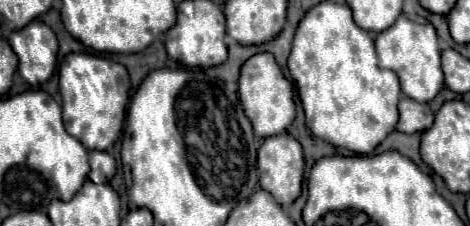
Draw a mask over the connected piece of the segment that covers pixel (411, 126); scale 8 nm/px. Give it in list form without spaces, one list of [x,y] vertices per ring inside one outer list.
[[[401,98],[399,122],[397,122],[399,132],[407,132],[407,134],[423,132],[431,124],[433,124],[433,110],[429,108],[429,104],[421,104],[411,98]]]

